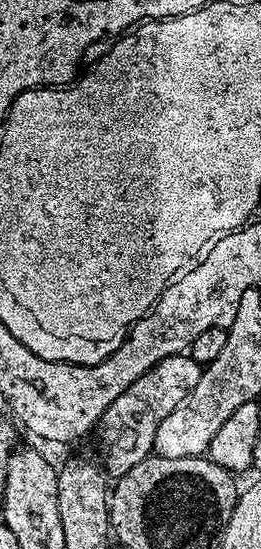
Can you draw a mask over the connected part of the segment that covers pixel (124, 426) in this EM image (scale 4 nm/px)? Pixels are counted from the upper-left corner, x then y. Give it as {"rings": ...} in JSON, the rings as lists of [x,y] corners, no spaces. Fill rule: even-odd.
{"rings":[[[179,353],[173,357],[167,357],[154,367],[150,367],[150,371],[146,371],[146,375],[134,379],[134,383],[130,383],[130,387],[126,387],[126,391],[122,391],[122,395],[118,395],[118,399],[114,399],[114,403],[110,403],[110,407],[106,407],[106,411],[100,416],[98,422],[98,433],[100,429],[100,445],[108,452],[106,473],[109,478],[115,479],[126,475],[126,471],[130,471],[130,467],[138,467],[138,463],[142,463],[142,459],[149,457],[154,443],[154,431],[158,431],[158,423],[162,423],[162,419],[166,419],[166,415],[170,415],[170,411],[174,411],[174,407],[178,407],[178,403],[188,399],[190,391],[194,391],[194,383],[198,383],[201,372],[202,367],[191,355]]]}

